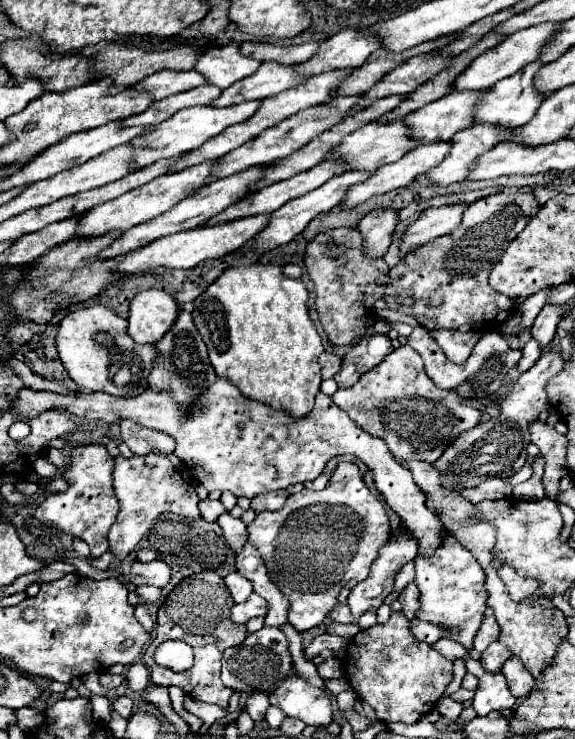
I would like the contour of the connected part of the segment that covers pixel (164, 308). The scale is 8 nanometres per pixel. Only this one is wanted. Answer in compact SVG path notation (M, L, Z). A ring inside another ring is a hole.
M146 290L132 298L128 334L138 344L156 344L180 312L178 302L164 290Z

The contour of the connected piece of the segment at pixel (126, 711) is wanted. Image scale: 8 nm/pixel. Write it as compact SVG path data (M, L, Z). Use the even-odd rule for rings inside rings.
M126 696L116 698L114 704L112 704L112 708L114 708L116 714L122 716L122 718L130 718L130 716L132 716L132 700L126 698Z

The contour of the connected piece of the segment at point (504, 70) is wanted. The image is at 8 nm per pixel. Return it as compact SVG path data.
M544 22L538 26L530 26L526 30L520 30L512 36L504 38L504 44L498 44L496 48L492 48L492 52L486 52L484 56L478 56L458 78L456 78L456 90L488 90L490 86L494 86L498 80L508 78L512 74L516 74L520 68L524 68L526 64L530 64L532 60L538 58L538 54L542 52L542 46L554 36L556 32L554 22Z

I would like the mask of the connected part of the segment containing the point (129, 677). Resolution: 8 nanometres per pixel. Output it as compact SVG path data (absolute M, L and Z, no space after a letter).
M142 662L132 664L132 666L126 670L124 678L126 678L126 684L128 684L132 690L136 690L136 692L142 692L142 690L148 688L148 684L150 684L150 672L148 672L146 664L142 664Z

